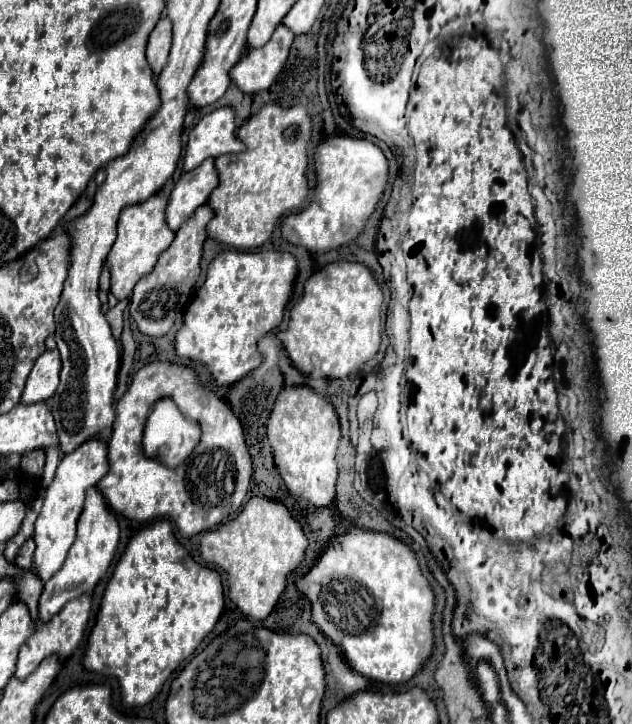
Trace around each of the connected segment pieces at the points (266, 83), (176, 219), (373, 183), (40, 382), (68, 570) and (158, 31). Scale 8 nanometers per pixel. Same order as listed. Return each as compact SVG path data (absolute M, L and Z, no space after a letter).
M279 25L267 45L249 49L243 59L231 69L231 79L235 81L235 85L251 95L269 89L273 81L277 81L289 57L293 41L295 33L291 33L291 29L287 29L285 25Z
M215 159L201 163L197 169L185 173L175 185L169 205L167 205L167 223L173 231L177 231L197 207L207 203L211 191L219 185L219 173L215 169Z
M337 135L327 137L319 145L315 153L315 167L317 191L303 211L285 217L283 237L293 245L305 247L309 253L329 253L361 237L369 217L383 197L389 181L389 165L383 151L371 141Z
M57 349L45 351L37 361L29 375L27 387L23 391L21 401L23 403L37 403L49 399L59 385L59 373L61 373L61 355Z
M89 489L87 499L83 505L83 513L77 521L77 539L63 563L63 567L43 585L43 595L39 601L39 615L41 621L49 621L53 615L57 615L63 605L67 605L71 599L77 599L79 595L91 591L97 581L107 573L119 545L119 523L117 515L109 505L105 503L99 489Z
M163 17L151 31L151 37L147 43L147 61L155 75L159 75L161 69L167 65L169 49L171 49L171 21Z

